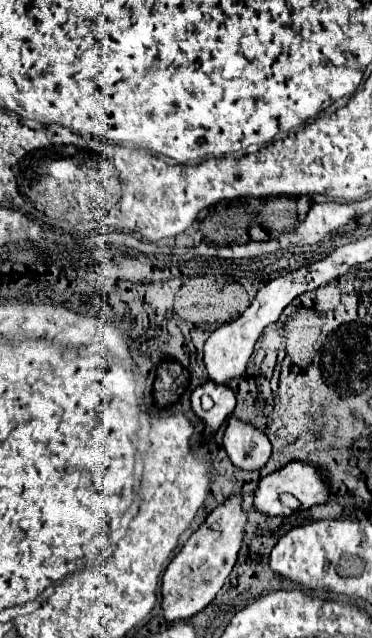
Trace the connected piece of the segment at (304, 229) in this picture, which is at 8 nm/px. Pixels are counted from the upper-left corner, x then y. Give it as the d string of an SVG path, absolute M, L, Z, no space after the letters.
M336 202L316 204L296 230L282 234L282 244L284 246L318 244L324 240L326 234L348 224L354 216L356 216L354 204L336 204Z

